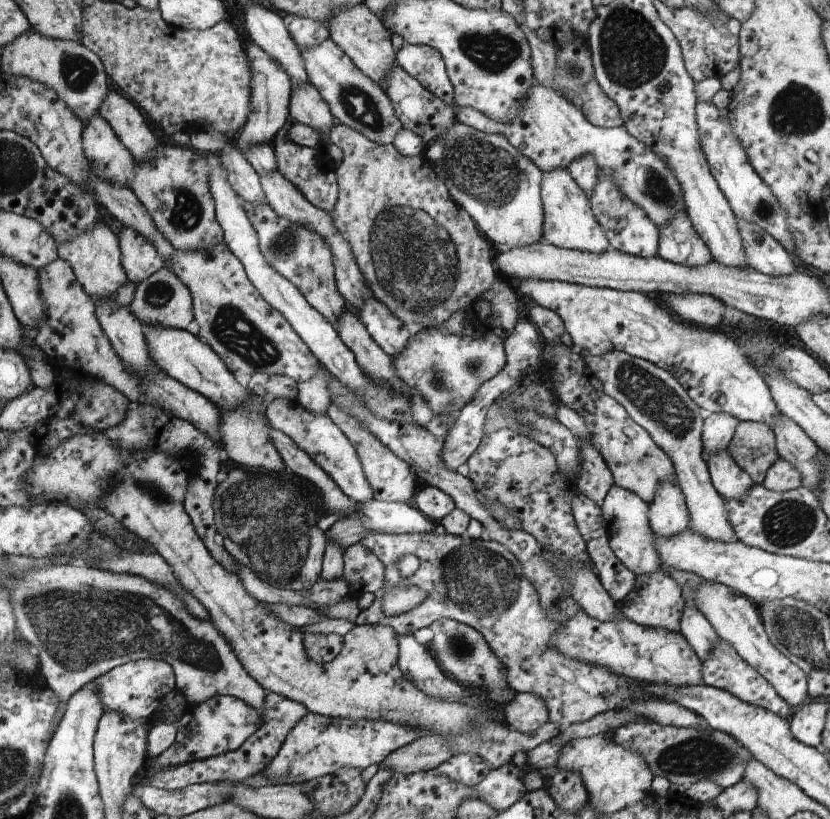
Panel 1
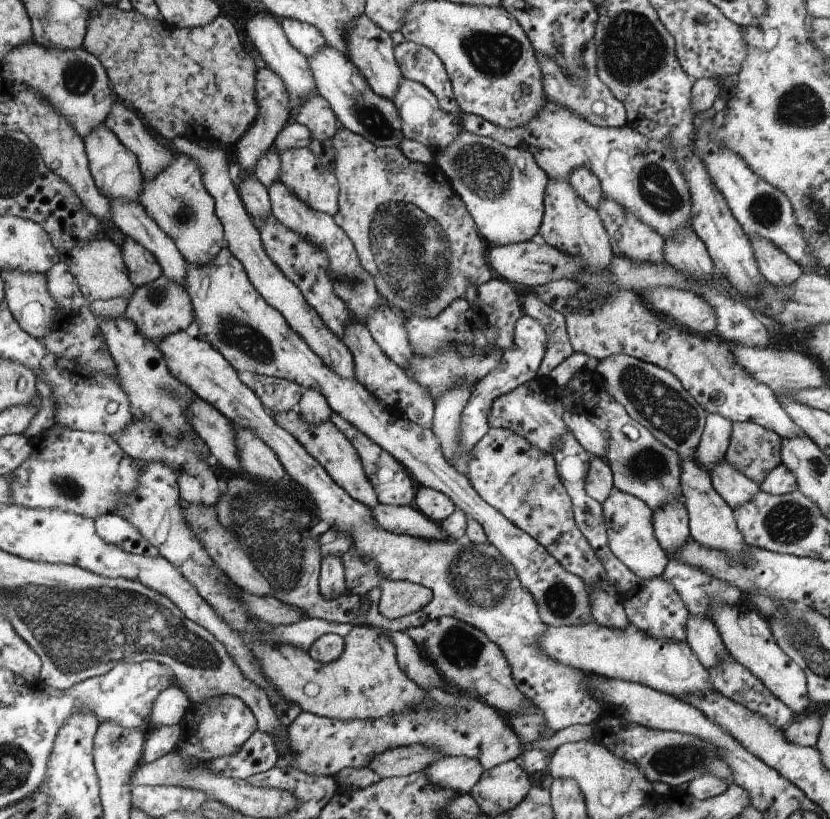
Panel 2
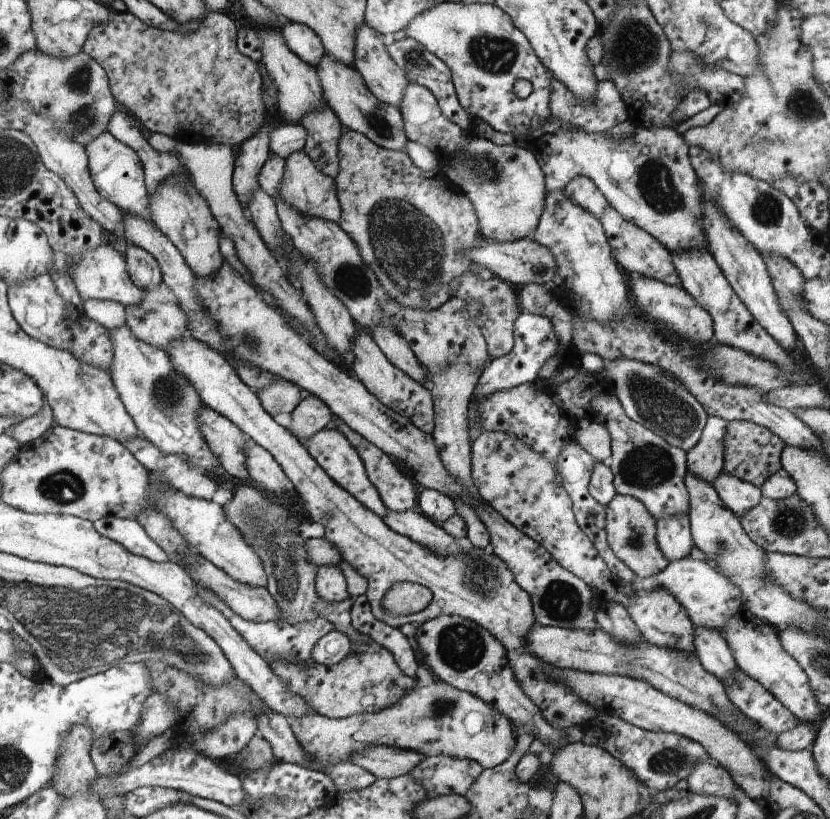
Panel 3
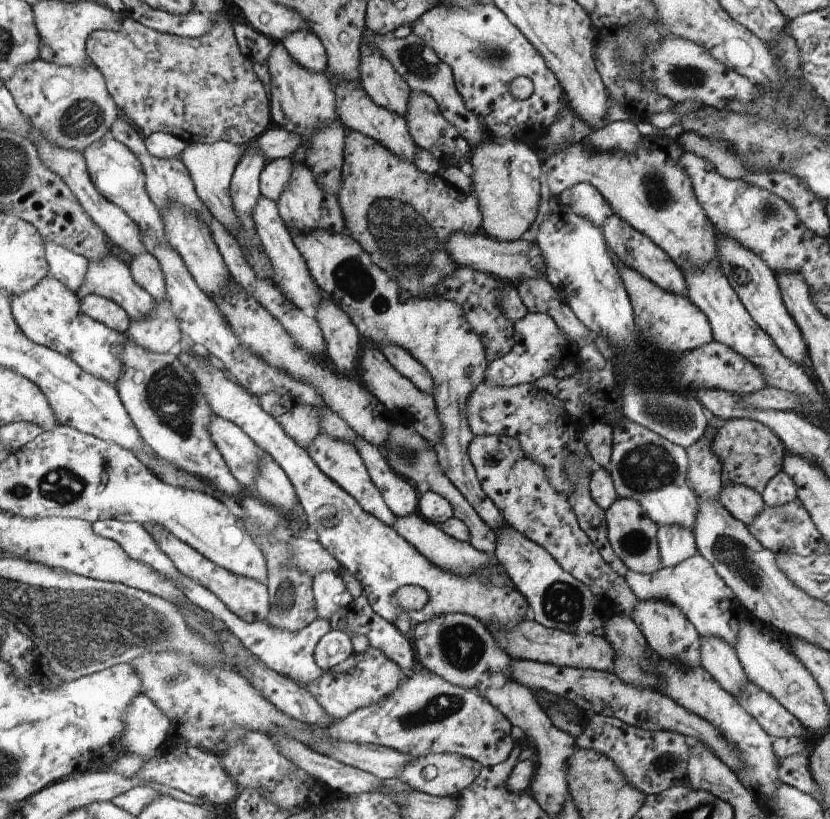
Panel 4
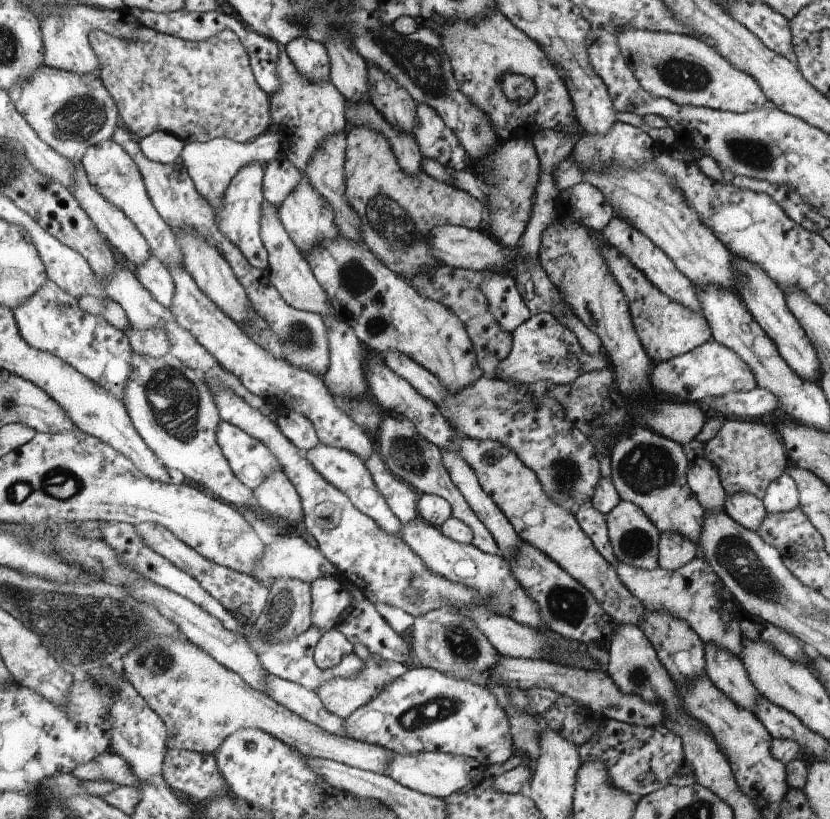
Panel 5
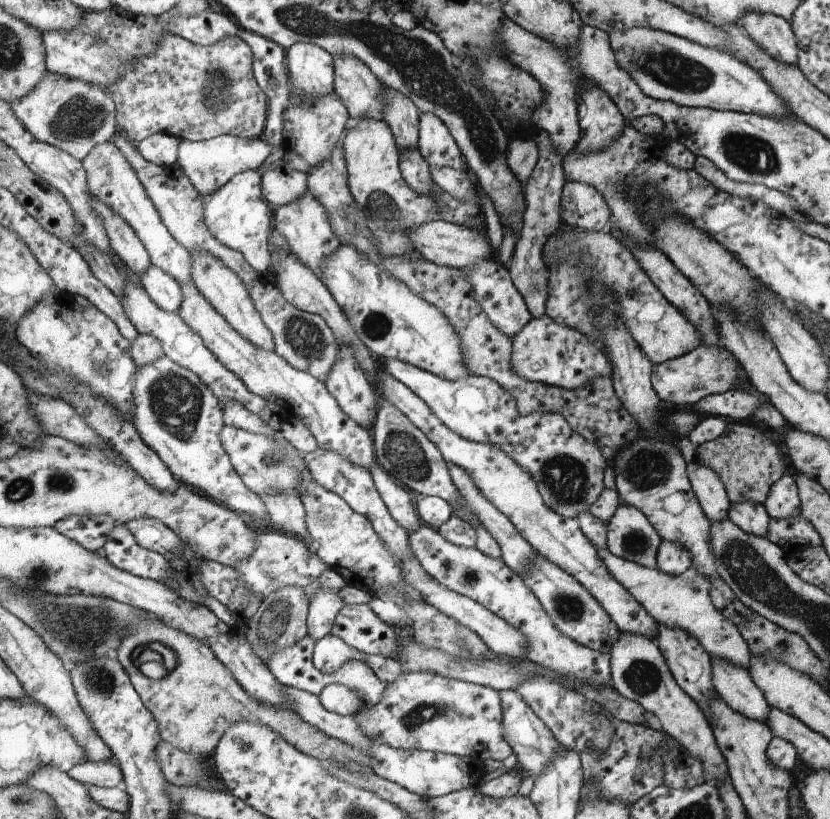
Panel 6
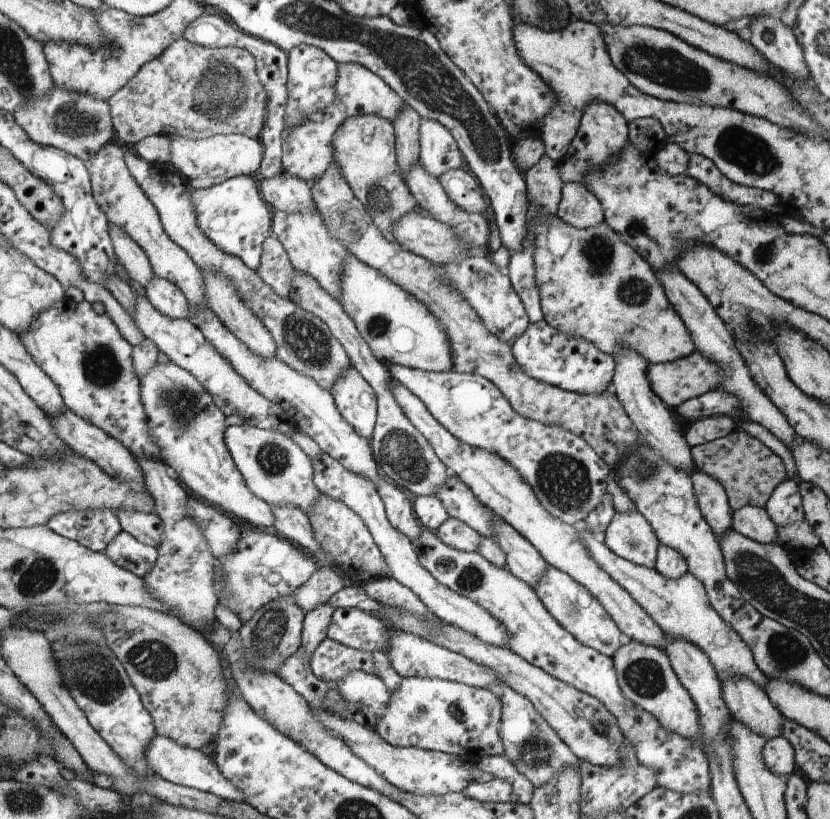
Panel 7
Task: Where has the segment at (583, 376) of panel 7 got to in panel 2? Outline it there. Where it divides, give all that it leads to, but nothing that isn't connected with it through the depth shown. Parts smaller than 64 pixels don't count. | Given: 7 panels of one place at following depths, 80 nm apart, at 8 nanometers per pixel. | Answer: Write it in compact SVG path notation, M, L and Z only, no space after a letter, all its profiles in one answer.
M523 314L517 320L516 331L513 338L513 347L503 352L500 364L487 374L484 379L479 380L472 388L471 398L464 406L461 420L461 450L470 454L471 450L481 442L481 438L489 431L489 411L493 402L502 395L513 391L521 384L528 383L538 375L542 359L548 346L548 336L544 325L532 317Z

